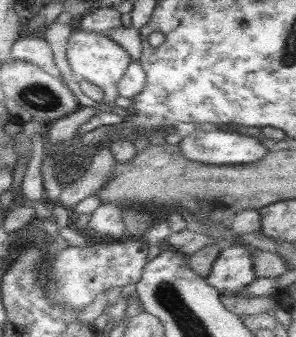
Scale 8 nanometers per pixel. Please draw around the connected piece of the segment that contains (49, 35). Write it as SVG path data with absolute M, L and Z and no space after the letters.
M55 21L51 22L47 26L48 32L42 34L42 38L48 42L50 49L52 50L52 57L59 71L60 76L64 80L64 84L67 89L71 91L71 94L77 100L79 106L95 107L99 111L112 112L112 109L106 104L100 104L87 98L78 86L78 78L74 76L71 69L68 67L66 61L66 42L68 41L69 35L72 33L71 26L64 26Z

